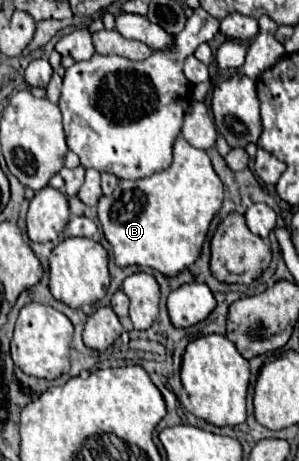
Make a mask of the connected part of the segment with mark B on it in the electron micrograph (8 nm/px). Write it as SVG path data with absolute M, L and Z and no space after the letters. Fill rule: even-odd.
M182 136L174 142L174 162L168 170L152 174L140 180L120 180L112 196L102 196L98 202L98 218L102 222L102 230L106 240L114 248L114 258L118 266L148 266L166 278L174 278L184 272L190 264L200 258L202 244L208 234L208 226L212 218L220 212L224 198L224 186L216 172L212 170L210 158L204 150L190 146Z

